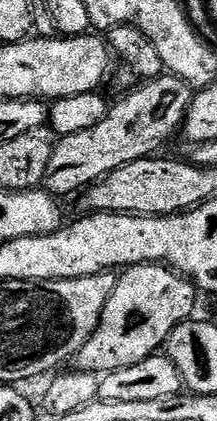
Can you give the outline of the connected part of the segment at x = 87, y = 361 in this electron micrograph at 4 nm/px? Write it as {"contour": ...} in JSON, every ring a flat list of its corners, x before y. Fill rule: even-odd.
{"contour":[[164,263,132,264,122,269,109,302,105,302,99,324,79,347,78,367,84,372,106,374,145,362,145,358,156,355,166,345,175,327,196,315,195,296,194,283]]}

